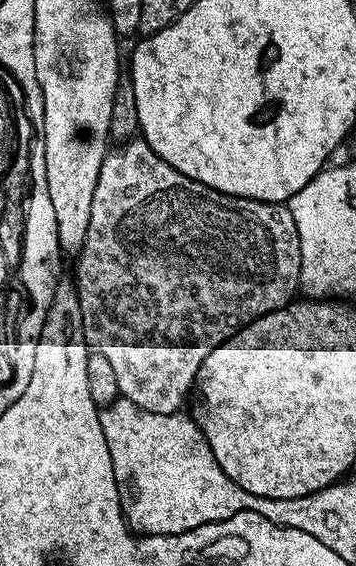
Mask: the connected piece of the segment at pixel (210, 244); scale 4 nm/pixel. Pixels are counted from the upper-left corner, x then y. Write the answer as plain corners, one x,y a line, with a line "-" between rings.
129,139
105,153
102,171
98,171
98,187
94,187
94,203
90,203
90,221
89,226
86,227
86,239
75,261
74,288
78,295
78,303
82,303
82,327
89,346
95,352
106,355
115,377
118,378
121,398
158,415
179,413
185,408
196,384
198,371
206,355
210,355
214,347
230,340
237,331
254,319
284,308
297,296
300,288
298,227
294,227
294,215
290,215
287,204
255,201
214,191
182,175
182,171
170,167
166,159
158,159
158,155
154,155
154,151
143,139

